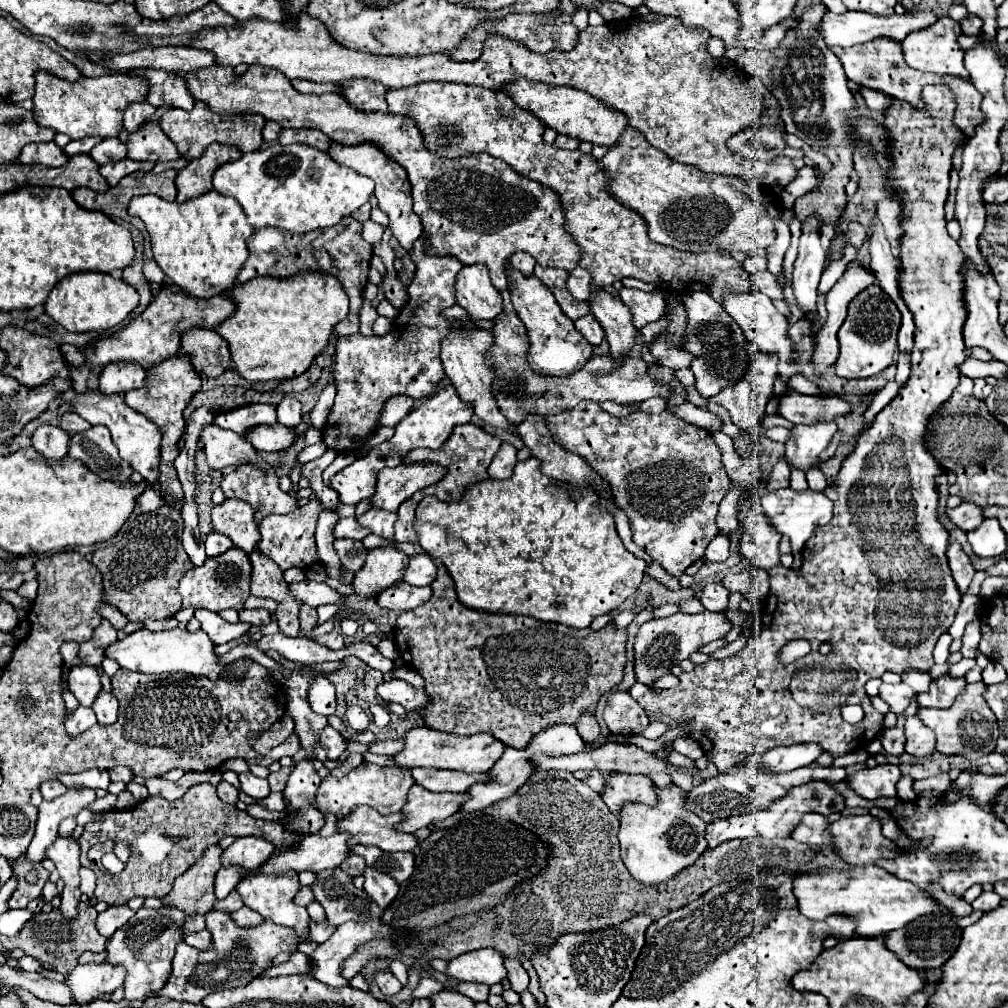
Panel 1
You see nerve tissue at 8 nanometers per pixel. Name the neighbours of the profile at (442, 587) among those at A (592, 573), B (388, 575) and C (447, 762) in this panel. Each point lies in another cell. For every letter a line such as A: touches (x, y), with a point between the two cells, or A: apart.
A: touches (501, 612)
B: apart
C: touches (467, 734)

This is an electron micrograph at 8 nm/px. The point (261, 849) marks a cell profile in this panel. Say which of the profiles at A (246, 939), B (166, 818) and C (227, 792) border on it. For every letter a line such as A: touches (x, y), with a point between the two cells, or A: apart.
A: apart
B: touches (259, 837)
C: apart

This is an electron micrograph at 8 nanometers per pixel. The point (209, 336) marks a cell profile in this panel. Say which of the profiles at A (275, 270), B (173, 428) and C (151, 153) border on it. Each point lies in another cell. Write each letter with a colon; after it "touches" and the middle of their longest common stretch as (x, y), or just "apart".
A: apart
B: touches (190, 362)
C: apart

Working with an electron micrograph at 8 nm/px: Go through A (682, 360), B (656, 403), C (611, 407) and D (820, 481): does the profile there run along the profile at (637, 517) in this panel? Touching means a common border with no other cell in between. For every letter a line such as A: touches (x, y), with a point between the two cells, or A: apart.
A: touches (667, 367)
B: touches (653, 413)
C: touches (613, 415)
D: apart

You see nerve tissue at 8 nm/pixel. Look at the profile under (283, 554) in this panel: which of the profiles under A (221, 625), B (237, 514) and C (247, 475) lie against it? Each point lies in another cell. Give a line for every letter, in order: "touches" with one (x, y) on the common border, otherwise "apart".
A: apart
B: touches (259, 533)
C: touches (278, 514)

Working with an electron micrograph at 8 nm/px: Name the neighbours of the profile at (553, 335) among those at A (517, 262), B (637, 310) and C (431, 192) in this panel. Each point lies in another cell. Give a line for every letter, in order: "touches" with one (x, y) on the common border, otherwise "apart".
A: touches (518, 270)
B: apart
C: touches (505, 277)

